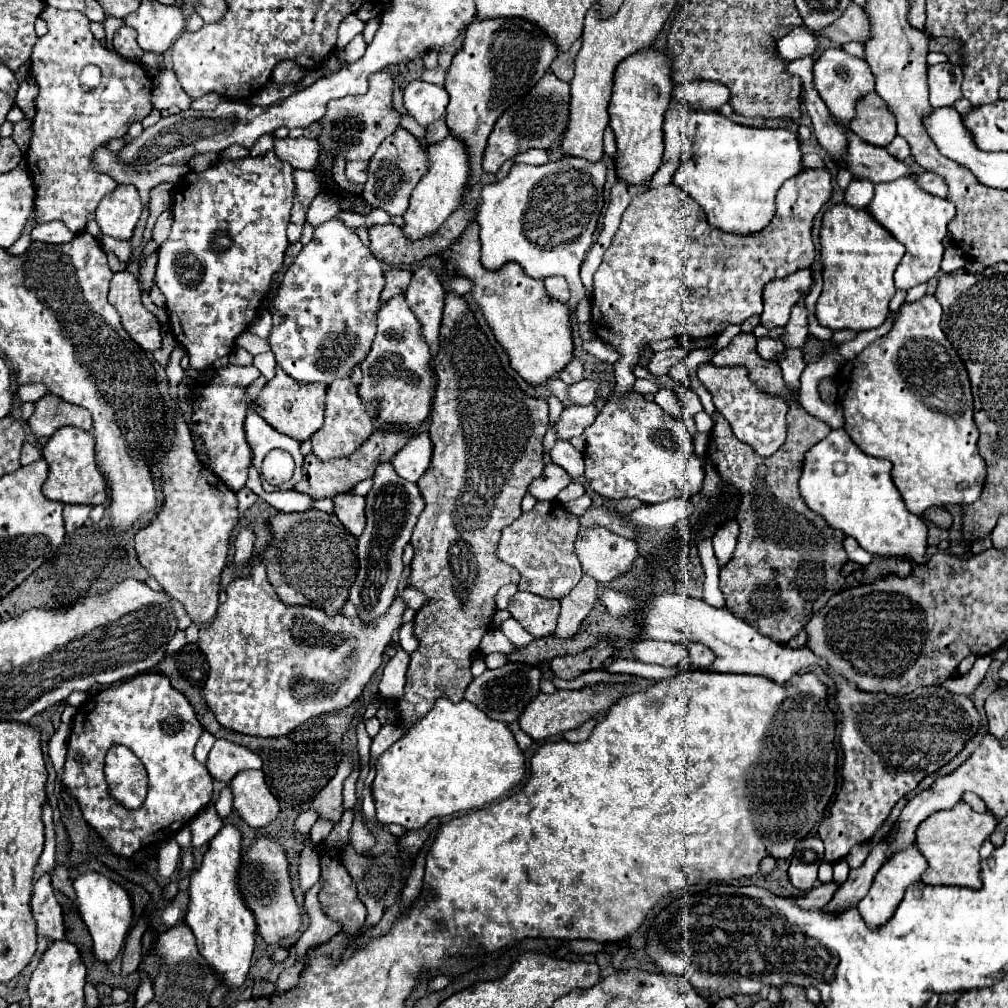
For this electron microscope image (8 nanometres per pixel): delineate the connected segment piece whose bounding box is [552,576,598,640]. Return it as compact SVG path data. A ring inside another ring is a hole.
M582 576L578 588L574 588L566 598L562 598L562 608L560 608L560 618L558 618L558 626L552 632L552 638L556 640L568 640L572 638L580 624L584 622L584 618L592 612L594 608L594 594L598 584L594 584L594 580L590 576Z

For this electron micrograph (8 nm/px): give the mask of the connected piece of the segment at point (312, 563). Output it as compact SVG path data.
M308 510L300 514L276 514L270 518L274 538L270 542L268 552L264 552L262 564L268 572L268 582L274 586L274 592L286 606L314 606L322 608L326 614L336 614L342 610L342 606L348 600L350 586L356 580L358 572L358 556L356 556L356 538L346 532L342 522L326 512L320 510Z

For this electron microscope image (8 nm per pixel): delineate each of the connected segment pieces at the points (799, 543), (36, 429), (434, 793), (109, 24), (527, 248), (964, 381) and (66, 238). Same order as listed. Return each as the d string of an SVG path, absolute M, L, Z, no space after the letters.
M740 332L734 336L726 348L712 356L712 364L744 366L750 380L762 392L780 396L788 404L788 436L782 448L770 458L762 458L750 444L742 444L718 412L714 412L714 428L708 442L708 456L722 480L740 488L740 506L736 512L740 526L738 544L732 560L720 570L720 590L726 598L726 608L764 636L788 642L844 586L844 576L840 576L840 568L848 560L842 548L844 534L832 530L820 516L810 512L798 492L804 452L828 436L832 428L798 406L796 396L782 378L778 362L768 362L756 352L754 334Z
M46 394L38 402L34 402L34 414L28 420L30 430L36 436L52 436L58 428L78 426L86 432L92 428L92 416L80 406L74 406L60 396Z
M442 698L436 700L434 708L414 726L410 726L408 732L378 758L374 778L376 818L382 824L400 824L406 830L418 830L424 828L432 818L482 808L484 804L498 800L520 784L524 772L524 754L518 748L508 724L490 720L468 700L452 704L450 700Z
M110 17L107 18L104 22L104 28L105 28L105 33L106 33L106 40L107 42L107 48L110 48L110 50L113 50L112 47L112 38L116 30L120 28L120 26L123 26L124 23L122 22L121 19Z
M564 156L562 160L548 162L542 166L514 164L504 180L486 184L482 188L482 204L476 216L480 224L482 266L488 270L496 270L506 262L518 262L530 278L546 278L546 276L566 278L570 286L570 300L566 302L566 306L572 323L576 304L588 296L580 280L580 264L592 246L592 236L598 226L598 214L602 212L604 206L602 200L604 182L606 182L604 162L590 162L578 156Z
M924 294L920 300L916 302L904 302L896 314L896 320L894 320L894 326L892 330L878 338L876 344L880 346L880 354L876 356L874 352L862 352L856 360L850 362L850 376L848 376L848 390L846 394L842 396L840 404L842 404L842 410L844 410L844 430L848 432L848 436L860 446L862 452L866 454L872 454L876 458L886 458L890 460L894 466L892 466L892 480L906 504L906 508L912 512L912 514L918 514L922 516L926 508L932 508L932 506L944 506L944 504L964 504L964 490L966 490L966 484L970 484L970 504L974 500L978 500L980 492L982 492L982 484L984 484L984 478L986 478L986 468L984 468L984 460L978 458L978 448L976 448L976 442L978 442L978 430L976 430L976 424L974 424L974 408L972 408L972 392L970 392L970 380L968 380L968 374L966 374L966 368L962 364L962 360L958 358L956 350L952 348L952 344L948 342L948 338L944 336L942 328L940 328L940 318L942 318L942 306L938 304L938 300L932 296L932 294Z
M44 222L32 228L32 240L38 240L38 242L62 244L62 242L70 242L72 238L74 234L62 222Z

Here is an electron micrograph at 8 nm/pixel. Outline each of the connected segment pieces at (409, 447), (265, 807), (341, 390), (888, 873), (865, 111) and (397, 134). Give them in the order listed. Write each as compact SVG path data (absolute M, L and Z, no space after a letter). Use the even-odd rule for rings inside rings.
M420 432L418 436L414 436L394 458L392 464L398 472L398 476L402 476L404 480L410 482L418 482L426 468L430 468L430 460L432 460L432 440L428 432Z
M262 770L238 772L230 788L234 790L234 808L248 826L264 828L278 816L278 802L270 794Z
M352 376L334 380L326 388L324 426L318 432L314 432L314 438L310 438L312 454L322 462L352 456L356 448L360 448L374 434L378 410L380 410L378 400L370 400L370 402L362 400L362 396L358 394L358 384L352 382Z
M910 844L906 846L904 850L898 850L898 856L892 856L890 860L886 860L882 864L882 868L878 870L878 876L874 878L874 884L870 888L870 892L866 894L866 898L860 900L858 904L858 910L862 914L862 918L870 924L870 926L880 926L886 922L886 918L890 918L896 910L896 906L900 904L902 896L904 896L904 890L918 882L922 878L922 872L926 872L926 858L918 852L916 844Z
M870 92L870 96L862 96L862 100L858 100L858 116L854 116L854 122L848 126L864 142L874 146L886 146L896 136L894 116L876 92Z
M398 126L380 144L376 154L370 158L370 162L368 162L368 182L364 186L362 198L370 206L378 206L378 208L386 210L392 216L402 216L406 212L406 206L408 206L412 190L420 182L420 178L426 174L426 170L428 170L426 152L420 148L420 144L414 138L414 134L410 134L408 130Z

